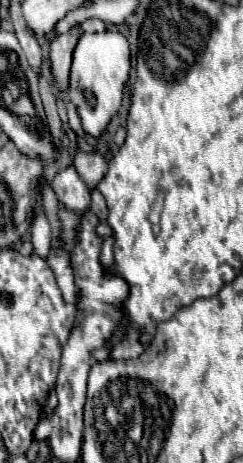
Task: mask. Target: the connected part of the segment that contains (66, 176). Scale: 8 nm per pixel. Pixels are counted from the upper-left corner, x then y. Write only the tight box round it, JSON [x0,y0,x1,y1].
[52,165,90,213]

